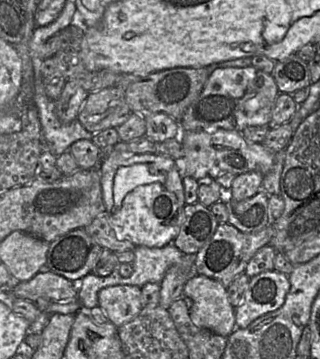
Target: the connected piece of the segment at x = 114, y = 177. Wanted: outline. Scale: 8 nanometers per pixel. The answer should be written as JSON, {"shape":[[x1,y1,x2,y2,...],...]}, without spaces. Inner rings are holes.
{"shape":[[102,151,98,165,102,198,113,229,136,247,160,248,173,243,184,221,184,186,174,159,157,153]]}

